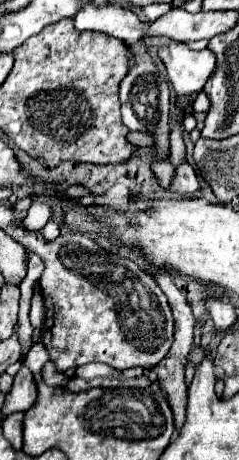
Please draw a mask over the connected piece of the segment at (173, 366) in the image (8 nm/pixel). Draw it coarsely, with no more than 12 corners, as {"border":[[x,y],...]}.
{"border":[[164,273],[154,275],[168,295],[176,331],[168,355],[152,367],[174,411],[176,431],[186,419],[184,369],[194,317],[184,293]]}

